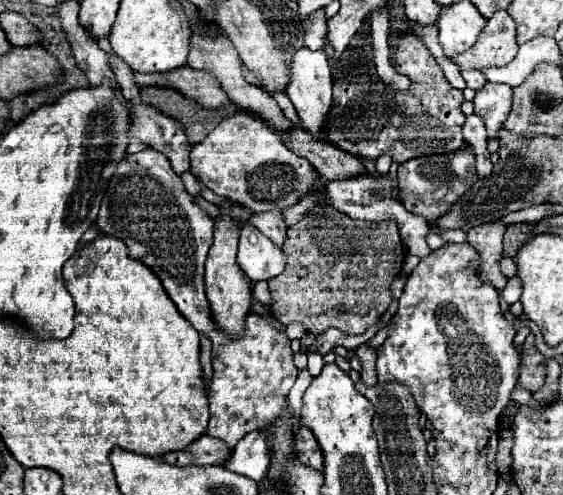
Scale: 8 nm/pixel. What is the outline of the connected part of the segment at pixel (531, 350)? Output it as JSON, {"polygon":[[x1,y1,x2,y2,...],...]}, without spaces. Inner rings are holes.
{"polygon":[[530,333,524,341,518,387,526,387,528,391,536,393,538,389,544,387,544,379,546,379,546,357,536,349,534,335]]}

